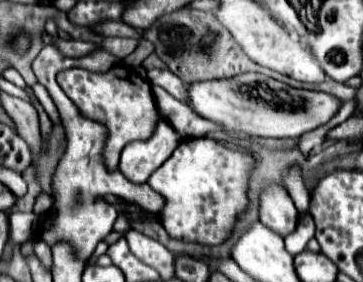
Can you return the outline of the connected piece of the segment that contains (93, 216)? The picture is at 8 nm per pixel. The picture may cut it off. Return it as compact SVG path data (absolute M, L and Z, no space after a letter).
M54 44L44 46L40 50L40 54L34 60L34 74L38 78L38 82L50 92L64 130L66 130L66 152L62 156L62 160L58 162L58 168L52 176L52 210L54 210L54 218L50 228L40 230L38 238L42 242L46 242L50 248L54 248L54 244L58 244L58 240L70 240L70 244L74 244L74 248L78 248L78 258L80 260L88 260L96 248L96 244L112 232L112 226L116 222L116 206L106 202L106 194L142 194L142 208L148 208L150 212L158 214L162 210L162 204L166 204L162 200L162 196L158 196L158 192L154 192L148 184L132 184L128 182L120 172L108 172L106 166L102 164L102 148L104 148L104 140L106 140L106 128L102 128L102 124L84 118L78 108L74 106L74 102L62 92L62 88L56 82L56 74L60 70L72 68L72 66L80 66L86 70L100 70L106 72L110 70L114 64L114 56L104 50L104 48L96 48L94 52L82 56L82 58L66 58L62 56Z

